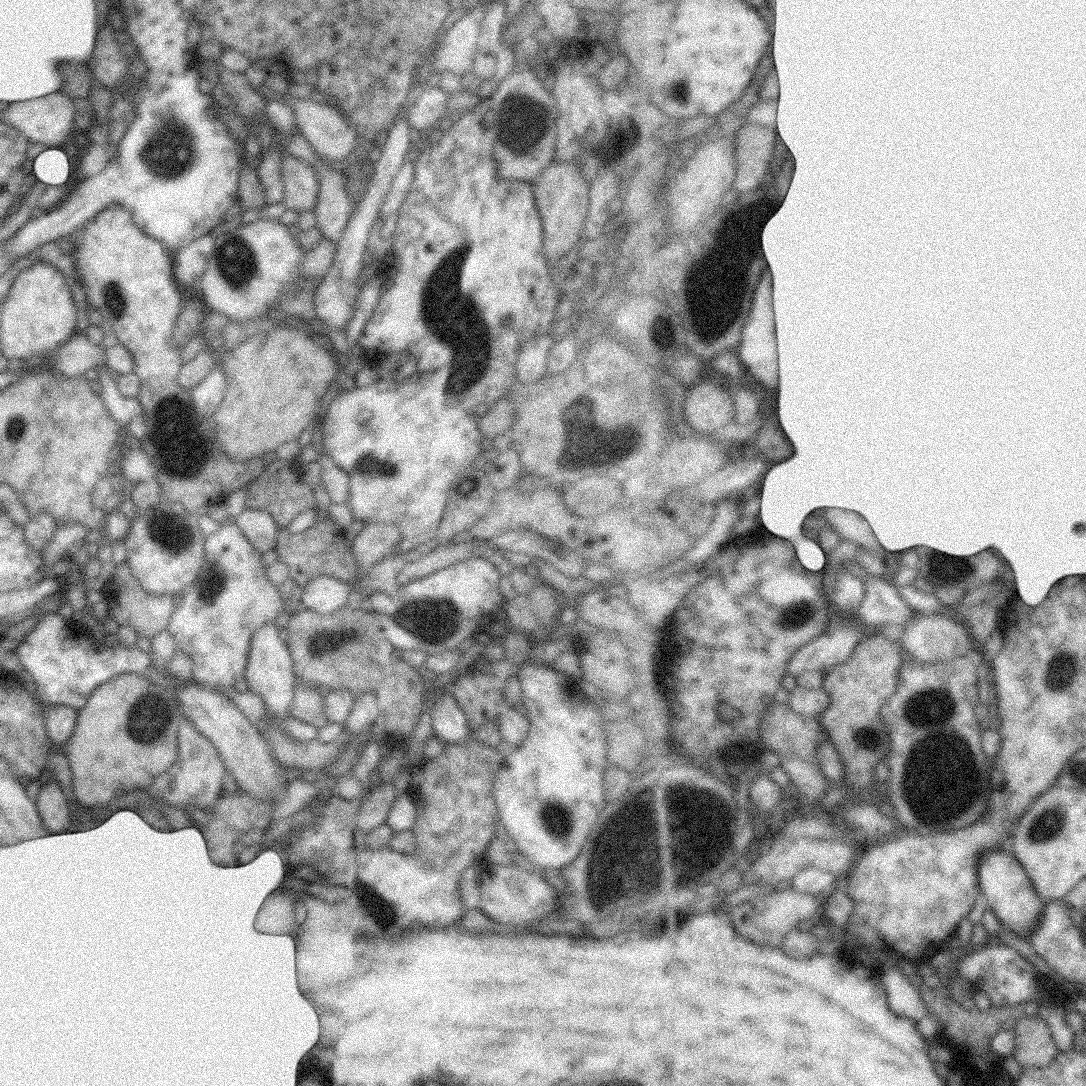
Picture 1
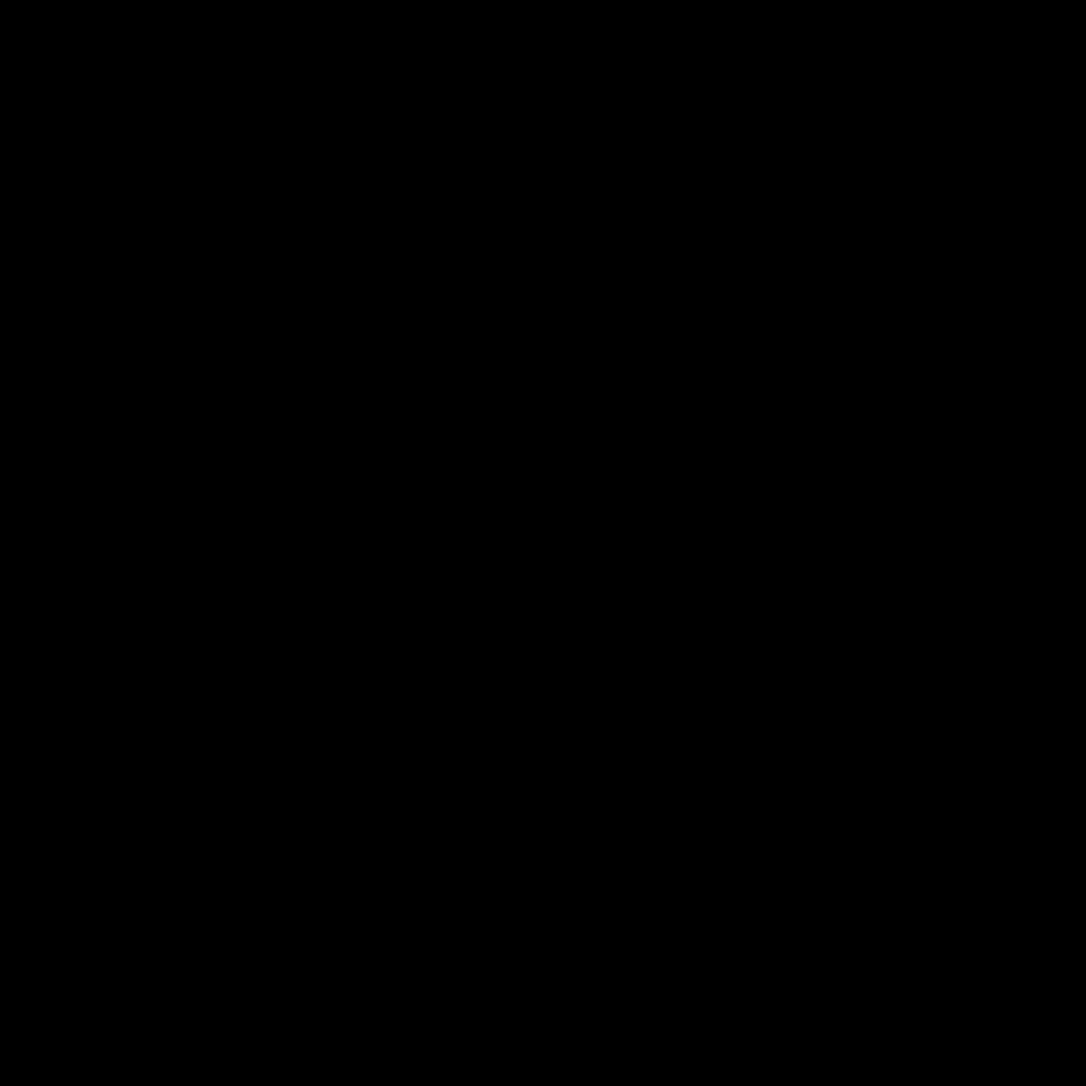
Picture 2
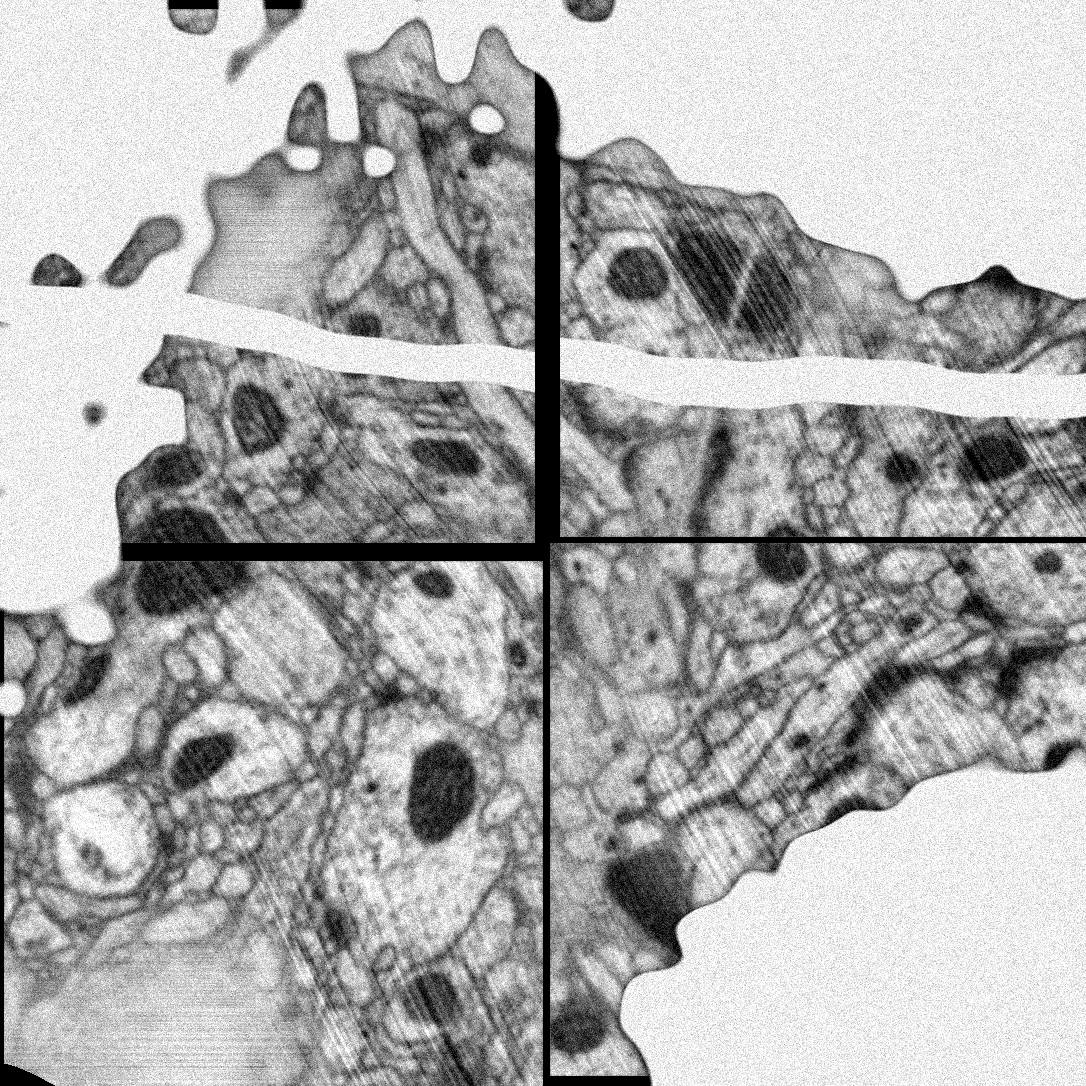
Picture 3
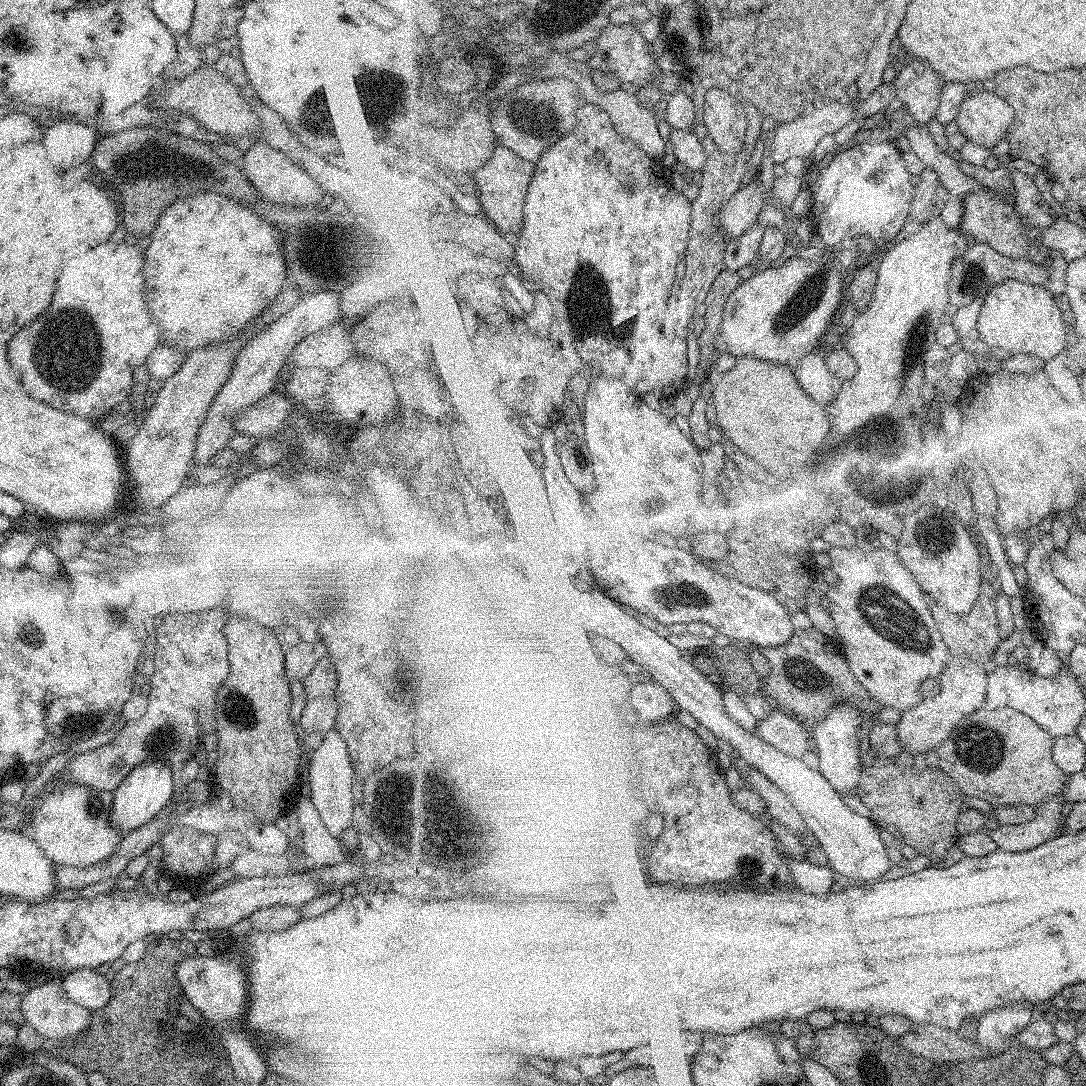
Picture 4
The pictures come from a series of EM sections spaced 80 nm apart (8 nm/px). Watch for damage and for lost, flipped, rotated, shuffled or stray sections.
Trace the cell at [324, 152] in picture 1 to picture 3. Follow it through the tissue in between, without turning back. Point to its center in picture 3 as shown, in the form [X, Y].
[185, 922]

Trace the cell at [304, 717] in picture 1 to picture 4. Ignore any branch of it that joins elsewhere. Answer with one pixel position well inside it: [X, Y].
[787, 733]

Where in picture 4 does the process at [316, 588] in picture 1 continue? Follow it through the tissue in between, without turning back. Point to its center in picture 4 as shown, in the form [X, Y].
[664, 584]

